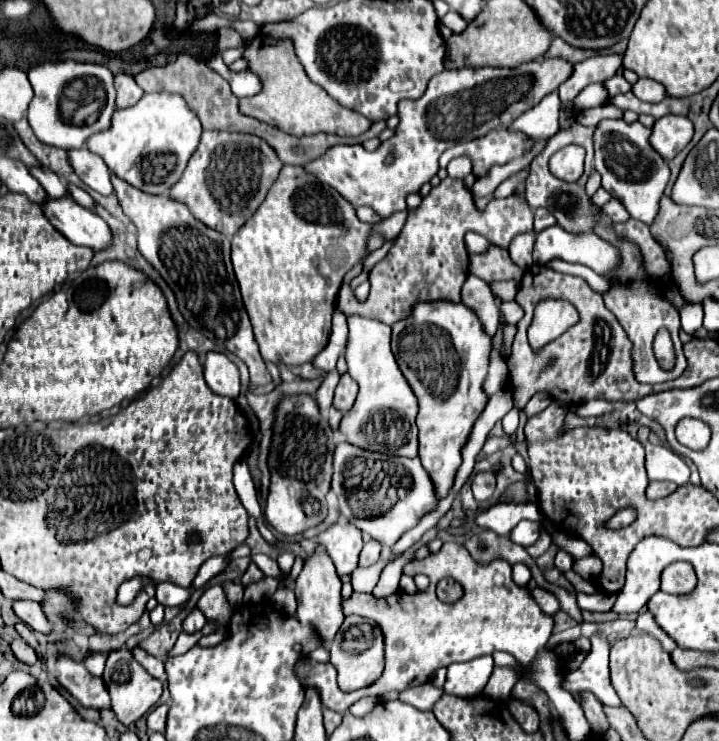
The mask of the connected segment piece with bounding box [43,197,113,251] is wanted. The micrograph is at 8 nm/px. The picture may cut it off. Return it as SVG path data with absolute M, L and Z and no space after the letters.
M71 197L49 199L43 203L43 213L51 219L73 245L103 251L111 245L113 235L107 223L90 209L81 207Z

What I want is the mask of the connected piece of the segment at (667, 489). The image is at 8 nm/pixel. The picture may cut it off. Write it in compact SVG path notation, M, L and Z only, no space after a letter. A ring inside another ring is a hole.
M649 481L647 485L647 499L661 499L677 489L675 483L671 481Z

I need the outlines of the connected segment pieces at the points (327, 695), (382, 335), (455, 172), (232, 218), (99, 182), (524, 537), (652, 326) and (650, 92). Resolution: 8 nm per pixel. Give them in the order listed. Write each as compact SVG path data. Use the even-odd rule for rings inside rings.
M443 543L443 547L437 553L427 555L425 559L410 561L403 567L402 572L412 577L416 574L427 575L429 577L429 587L425 591L415 591L415 593L405 593L403 589L399 589L393 595L383 597L383 599L377 599L371 593L353 591L351 597L343 599L343 615L345 617L351 615L351 613L363 615L363 617L375 619L383 629L383 635L385 635L385 669L383 669L381 677L375 683L371 683L369 687L357 689L357 691L345 693L337 685L337 671L335 671L335 667L331 667L331 663L317 663L313 659L301 659L297 663L297 675L299 675L301 685L317 687L323 707L345 713L347 707L353 705L361 697L367 697L367 695L379 697L379 695L385 695L389 691L405 691L407 687L427 683L431 679L431 675L441 667L447 667L451 663L471 661L479 655L489 655L489 653L495 653L495 651L511 653L521 665L527 665L535 657L535 653L547 645L549 637L551 637L553 617L545 615L537 607L537 603L531 599L527 589L515 585L515 581L511 579L511 565L507 561L493 561L489 565L479 565L471 559L469 551L463 545ZM443 577L455 577L463 585L465 593L457 603L441 603L437 599L435 585Z
M349 315L349 339L345 347L345 359L349 375L359 383L359 395L339 423L339 431L347 443L367 451L379 451L385 455L415 457L417 455L417 397L411 391L407 379L399 371L399 365L391 353L391 327L367 319L361 315ZM375 421L375 423L369 423Z
M457 157L453 159L449 165L447 165L447 175L451 179L463 179L465 175L471 173L471 161L469 159L463 159L463 157Z
M203 131L197 151L191 155L181 179L171 187L169 197L185 203L191 215L207 227L233 237L265 199L279 167L275 151L255 135Z
M83 147L83 149L69 151L69 157L71 157L75 173L79 175L79 179L85 185L89 185L93 191L97 191L101 195L113 195L111 171L99 155L95 155Z
M523 519L523 521L519 521L519 525L511 531L511 541L519 543L519 545L523 547L533 545L537 539L539 539L541 529L547 530L541 527L546 527L543 519L539 521L527 521L527 519Z
M601 213L601 221L599 225L595 227L595 233L611 243L615 243L619 249L621 249L621 265L617 269L615 275L607 275L609 279L613 279L613 287L609 293L605 293L605 305L607 309L611 309L611 313L619 319L619 323L623 325L623 329L627 331L629 339L633 341L633 361L635 361L635 377L639 377L641 383L661 383L661 381L669 381L669 379L675 379L679 377L685 367L687 367L687 361L685 361L685 355L683 355L683 343L679 341L679 313L675 311L675 307L669 307L669 303L659 295L659 289L655 289L655 283L653 279L643 271L643 265L641 265L641 257L639 257L639 251L633 243L623 243L615 237L615 233L607 227L611 225L611 221ZM659 329L667 329L669 335L671 335L671 341L673 341L673 349L675 349L675 367L665 371L655 353L653 353L653 341L655 341L655 335L659 333Z
M639 79L639 81L633 85L633 93L635 93L641 101L647 101L647 103L661 103L663 99L669 99L665 87L659 85L659 83L653 81L653 79Z

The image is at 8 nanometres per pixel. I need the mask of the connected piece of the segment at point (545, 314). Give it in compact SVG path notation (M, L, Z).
M543 299L543 301L539 301L539 305L535 307L533 323L529 327L529 343L531 343L531 347L539 349L539 347L547 345L551 339L557 339L561 333L565 333L577 321L579 321L579 315L577 315L575 307L571 303L567 303L565 299Z

